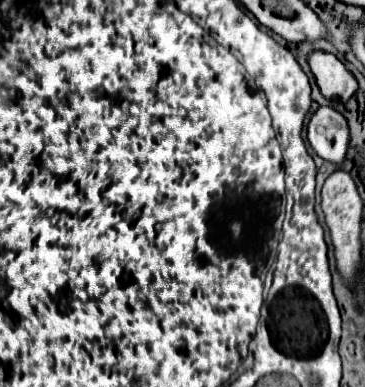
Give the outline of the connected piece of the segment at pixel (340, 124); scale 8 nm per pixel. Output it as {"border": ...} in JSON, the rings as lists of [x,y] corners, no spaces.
{"border":[[[321,106],[307,124],[307,140],[317,156],[339,164],[349,144],[347,120],[335,108]]]}

